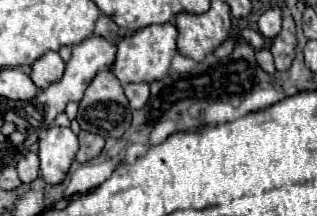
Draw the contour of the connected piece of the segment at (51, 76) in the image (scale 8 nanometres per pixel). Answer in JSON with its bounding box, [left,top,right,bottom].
[30,52,64,88]

